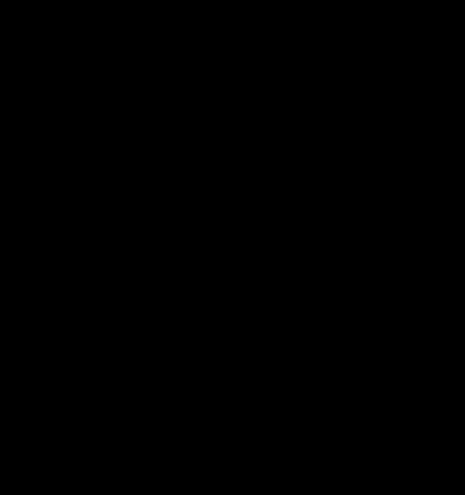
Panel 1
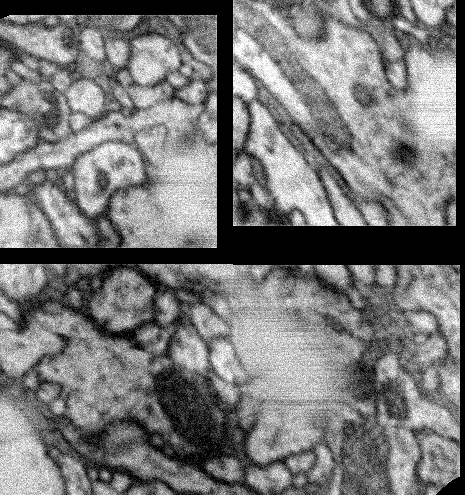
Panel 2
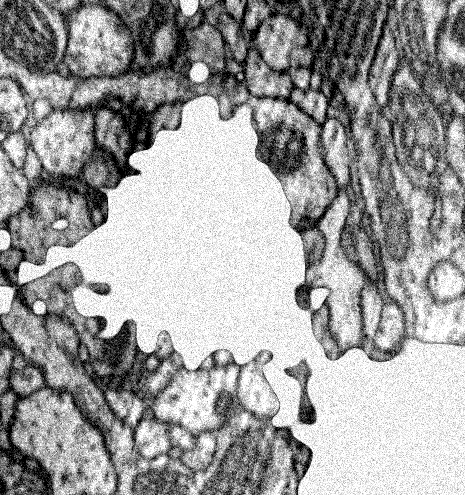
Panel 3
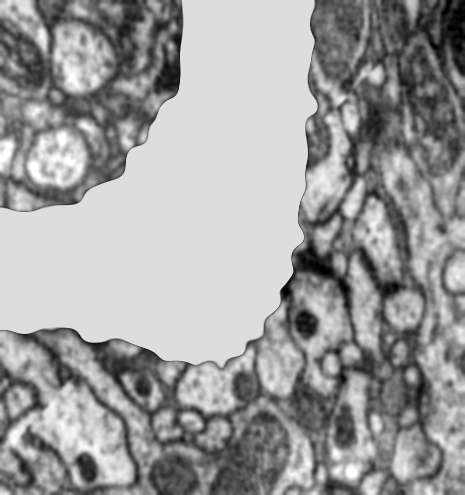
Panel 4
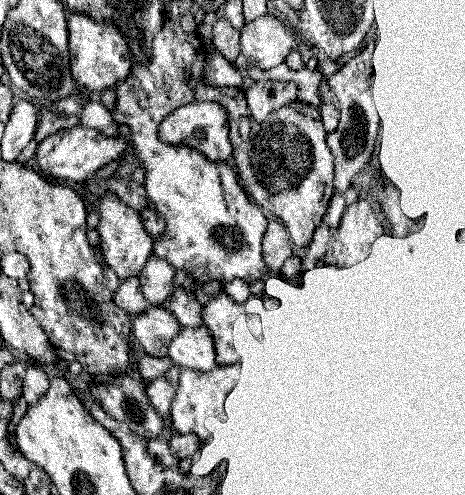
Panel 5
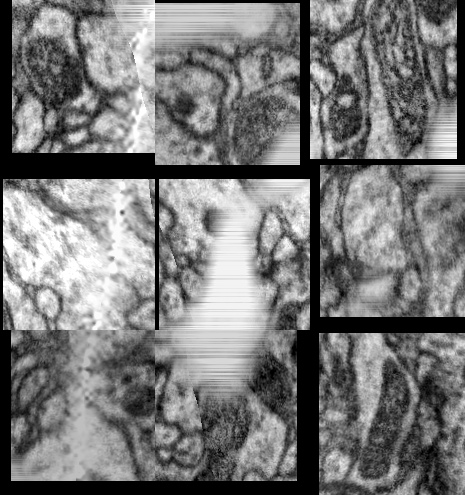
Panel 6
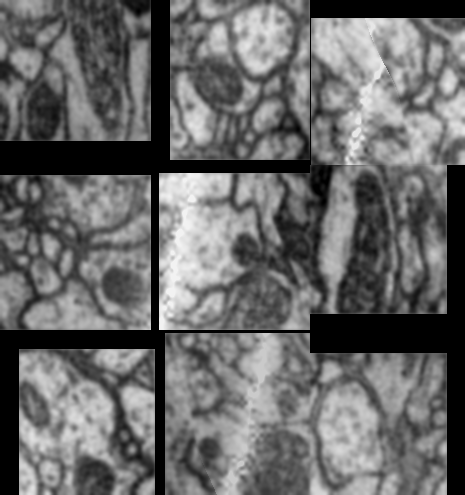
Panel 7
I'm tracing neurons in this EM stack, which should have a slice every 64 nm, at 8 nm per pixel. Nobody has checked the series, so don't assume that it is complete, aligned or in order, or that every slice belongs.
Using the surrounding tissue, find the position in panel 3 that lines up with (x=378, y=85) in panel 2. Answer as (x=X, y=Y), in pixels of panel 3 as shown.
(x=451, y=215)

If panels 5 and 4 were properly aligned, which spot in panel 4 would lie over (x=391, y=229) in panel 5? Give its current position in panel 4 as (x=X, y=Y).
(x=414, y=223)

